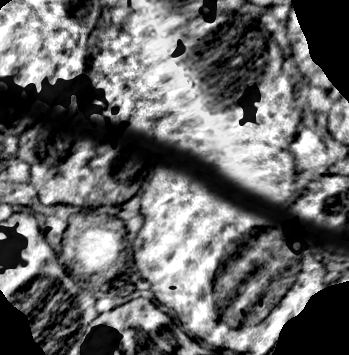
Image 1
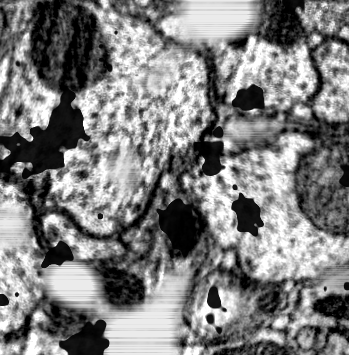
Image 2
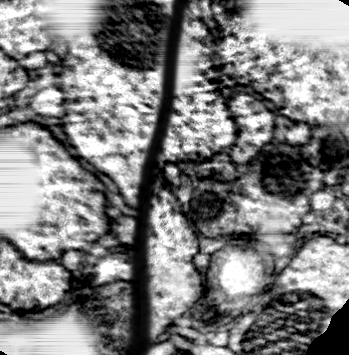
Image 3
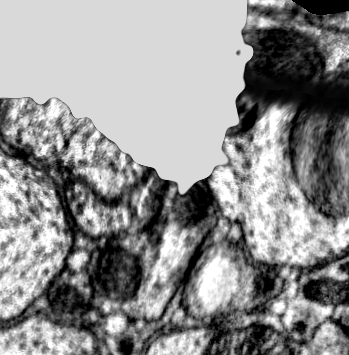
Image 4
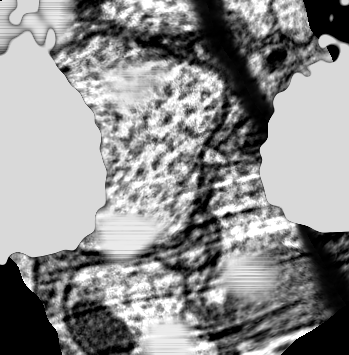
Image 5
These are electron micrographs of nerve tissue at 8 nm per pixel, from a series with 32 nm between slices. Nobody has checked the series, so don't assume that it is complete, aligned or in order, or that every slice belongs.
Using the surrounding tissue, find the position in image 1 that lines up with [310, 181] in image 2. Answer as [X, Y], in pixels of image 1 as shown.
[253, 243]

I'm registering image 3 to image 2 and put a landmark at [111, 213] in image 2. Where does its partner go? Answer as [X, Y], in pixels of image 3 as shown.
[209, 136]

